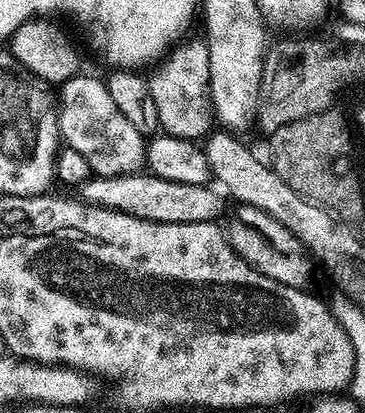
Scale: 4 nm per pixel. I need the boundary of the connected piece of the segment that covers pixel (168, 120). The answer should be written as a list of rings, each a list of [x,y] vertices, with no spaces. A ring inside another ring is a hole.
[[[187,40],[174,44],[152,66],[153,77],[150,76],[148,82],[151,87],[151,99],[155,99],[155,111],[159,111],[160,128],[168,136],[196,142],[214,128],[215,112],[209,96],[211,72],[208,66],[208,47],[204,40]]]

